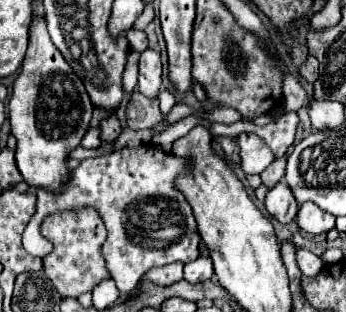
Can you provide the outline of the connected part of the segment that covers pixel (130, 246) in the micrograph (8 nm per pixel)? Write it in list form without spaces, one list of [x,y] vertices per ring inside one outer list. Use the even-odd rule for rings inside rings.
[[[139,145],[121,149],[109,155],[85,159],[69,173],[69,179],[59,191],[37,189],[37,209],[23,233],[23,247],[27,253],[45,257],[53,245],[39,233],[45,215],[63,209],[79,209],[91,205],[99,211],[107,225],[107,239],[103,243],[103,259],[123,295],[129,295],[139,279],[153,267],[163,267],[175,261],[189,263],[199,257],[199,233],[191,207],[183,195],[173,187],[173,181],[183,173],[185,161],[163,153],[155,145]]]

